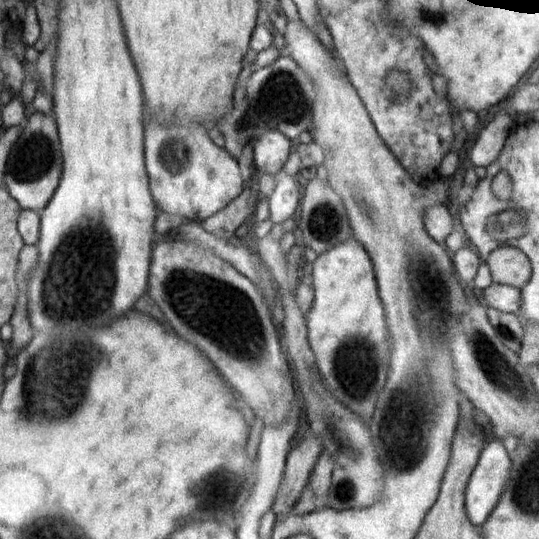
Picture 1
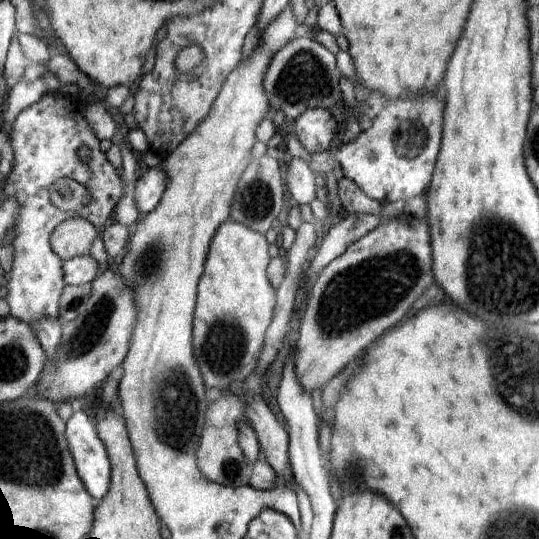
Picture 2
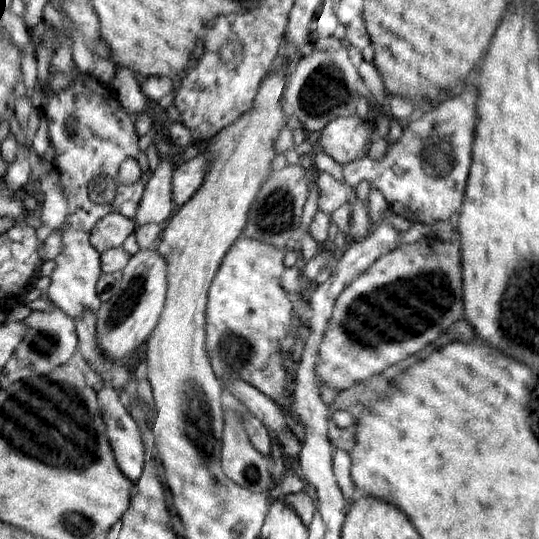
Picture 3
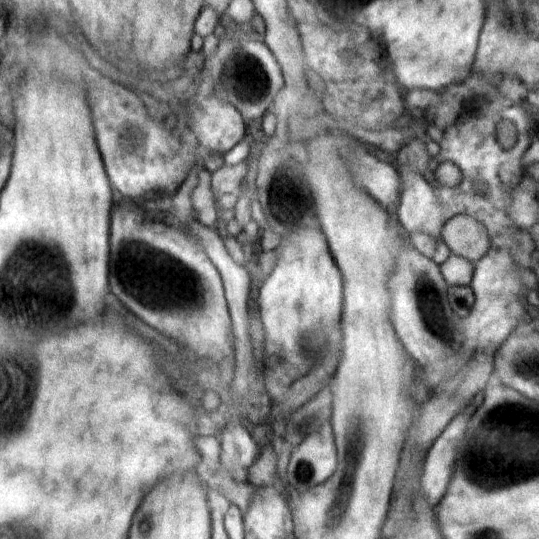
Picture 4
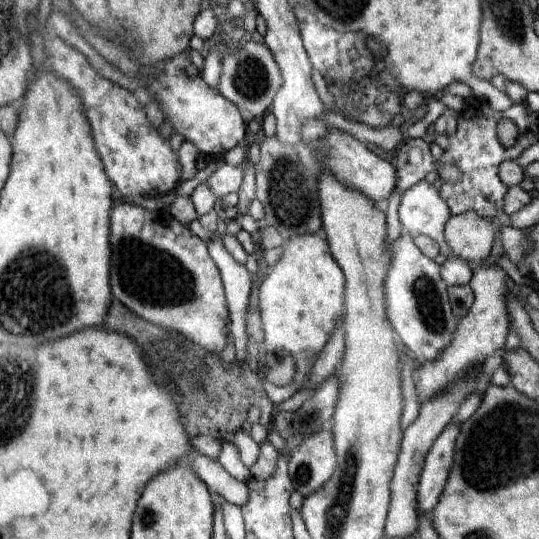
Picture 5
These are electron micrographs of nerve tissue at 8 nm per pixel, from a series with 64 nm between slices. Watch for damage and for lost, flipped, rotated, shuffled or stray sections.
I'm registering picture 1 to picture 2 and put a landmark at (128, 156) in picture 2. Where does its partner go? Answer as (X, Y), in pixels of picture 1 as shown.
(456, 182)

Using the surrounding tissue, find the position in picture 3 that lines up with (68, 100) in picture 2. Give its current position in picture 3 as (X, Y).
(106, 86)

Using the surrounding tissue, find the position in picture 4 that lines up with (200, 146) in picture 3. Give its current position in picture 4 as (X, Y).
(375, 151)

